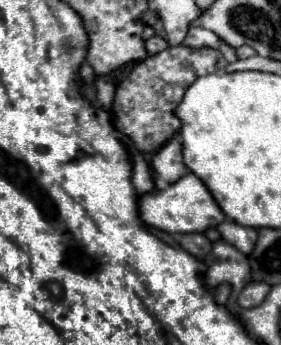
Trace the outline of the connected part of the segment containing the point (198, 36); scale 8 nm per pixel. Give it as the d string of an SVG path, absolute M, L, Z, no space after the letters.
M190 28L182 44L188 46L188 48L192 48L192 50L202 50L202 48L214 48L214 50L218 50L220 48L220 38L212 30Z

